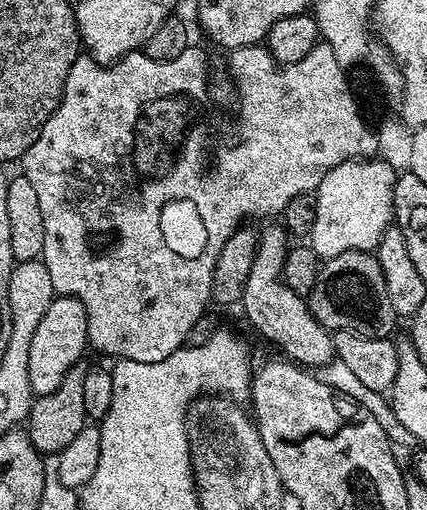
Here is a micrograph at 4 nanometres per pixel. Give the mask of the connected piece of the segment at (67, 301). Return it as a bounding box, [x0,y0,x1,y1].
[28,296,88,397]

